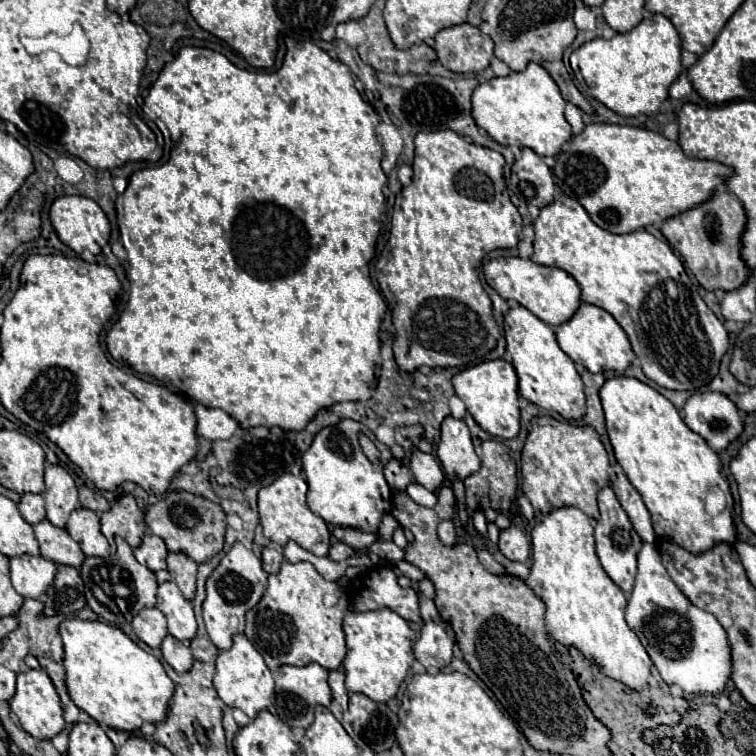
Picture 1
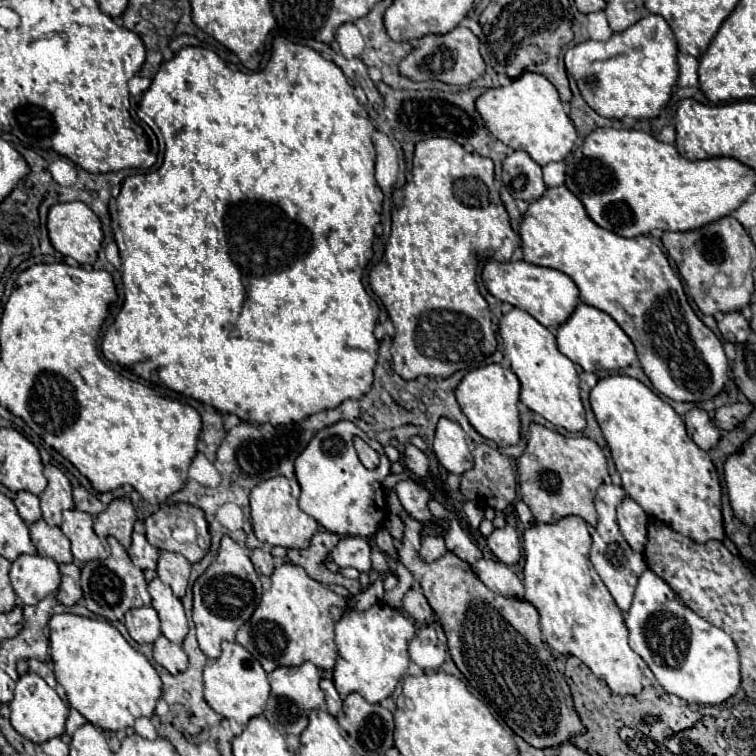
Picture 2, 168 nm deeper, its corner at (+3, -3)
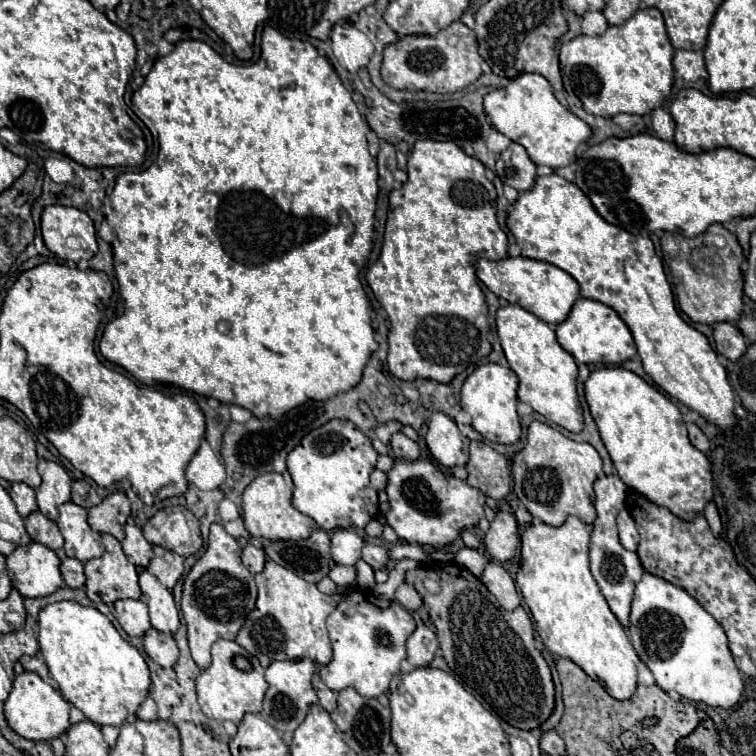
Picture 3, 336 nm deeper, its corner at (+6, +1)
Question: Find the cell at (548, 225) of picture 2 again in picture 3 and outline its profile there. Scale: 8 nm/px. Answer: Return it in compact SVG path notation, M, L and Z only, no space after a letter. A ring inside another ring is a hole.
M555 172L551 176L539 176L531 190L519 194L517 202L513 204L513 210L509 212L507 228L513 232L517 246L521 248L521 256L543 260L565 270L577 280L583 298L597 300L619 314L619 318L627 324L627 328L633 334L645 372L661 390L683 402L687 408L699 412L719 428L729 430L735 426L735 414L733 414L735 400L733 400L733 388L729 386L727 380L727 372L721 366L717 352L711 348L707 336L695 330L691 324L687 324L677 312L673 302L673 290L663 270L663 262L657 256L649 236L633 236L619 226L607 224L595 212L593 204L587 200L587 196L581 190L573 182L567 182L565 178L557 176Z

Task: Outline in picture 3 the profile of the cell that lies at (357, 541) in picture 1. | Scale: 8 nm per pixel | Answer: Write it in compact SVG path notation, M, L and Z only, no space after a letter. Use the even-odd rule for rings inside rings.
M321 528L313 530L309 538L301 542L293 540L279 540L265 544L267 556L285 566L287 570L295 572L297 576L303 576L307 582L319 582L329 572L329 534Z

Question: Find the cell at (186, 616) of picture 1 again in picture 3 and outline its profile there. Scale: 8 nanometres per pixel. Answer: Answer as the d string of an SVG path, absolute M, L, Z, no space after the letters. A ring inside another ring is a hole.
M147 570L139 574L139 586L143 592L143 600L149 606L149 618L153 628L163 634L175 634L181 626L181 620L171 590L163 588L163 584Z

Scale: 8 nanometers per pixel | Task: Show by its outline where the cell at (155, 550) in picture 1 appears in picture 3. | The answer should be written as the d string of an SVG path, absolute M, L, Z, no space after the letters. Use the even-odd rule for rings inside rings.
M125 524L123 550L125 550L127 558L129 558L135 566L147 568L149 560L153 558L153 548L151 548L151 544L145 540L141 528L135 526L135 524Z

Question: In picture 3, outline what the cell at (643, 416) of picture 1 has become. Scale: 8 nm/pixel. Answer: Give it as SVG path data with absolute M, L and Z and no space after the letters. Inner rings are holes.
M615 366L591 372L585 382L585 398L613 466L627 488L671 510L681 520L701 516L713 498L711 464L689 442L679 408L641 376Z

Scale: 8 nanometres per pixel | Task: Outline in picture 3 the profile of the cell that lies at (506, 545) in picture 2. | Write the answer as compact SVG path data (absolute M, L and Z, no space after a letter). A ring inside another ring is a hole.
M499 512L495 520L491 522L491 528L487 530L485 538L485 550L495 562L508 562L511 560L519 546L519 532L517 532L517 520L509 512Z

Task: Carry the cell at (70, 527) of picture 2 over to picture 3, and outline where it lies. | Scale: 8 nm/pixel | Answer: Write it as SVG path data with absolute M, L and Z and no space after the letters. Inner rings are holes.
M73 502L61 504L57 526L65 538L65 554L67 556L77 558L81 562L103 556L105 548L101 544L101 538L87 524L85 508L81 508Z

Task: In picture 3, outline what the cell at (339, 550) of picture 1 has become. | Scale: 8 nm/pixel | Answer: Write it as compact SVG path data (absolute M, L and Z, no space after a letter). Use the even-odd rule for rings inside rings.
M335 530L331 534L331 558L341 566L353 566L361 558L363 538L351 530Z

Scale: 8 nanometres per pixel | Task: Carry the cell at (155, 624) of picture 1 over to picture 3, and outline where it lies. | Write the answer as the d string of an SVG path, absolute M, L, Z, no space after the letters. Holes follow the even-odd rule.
M117 600L115 618L129 636L143 636L149 628L149 608L141 600Z

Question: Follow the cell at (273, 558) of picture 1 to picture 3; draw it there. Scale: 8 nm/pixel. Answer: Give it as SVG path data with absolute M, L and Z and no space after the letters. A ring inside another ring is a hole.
M247 544L243 548L243 564L253 572L253 574L259 574L265 566L265 550L261 546L255 546L255 544Z

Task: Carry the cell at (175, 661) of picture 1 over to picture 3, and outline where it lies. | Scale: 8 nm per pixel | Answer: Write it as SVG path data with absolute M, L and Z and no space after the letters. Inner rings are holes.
M151 628L143 636L143 648L145 648L145 654L153 662L161 664L163 668L173 668L177 664L179 648L177 648L173 636L167 636L167 634Z

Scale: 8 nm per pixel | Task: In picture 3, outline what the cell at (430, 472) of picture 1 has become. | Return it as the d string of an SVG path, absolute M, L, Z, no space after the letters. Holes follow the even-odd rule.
M403 432L393 434L391 452L395 460L417 460L419 458L419 446L413 440L409 440Z

